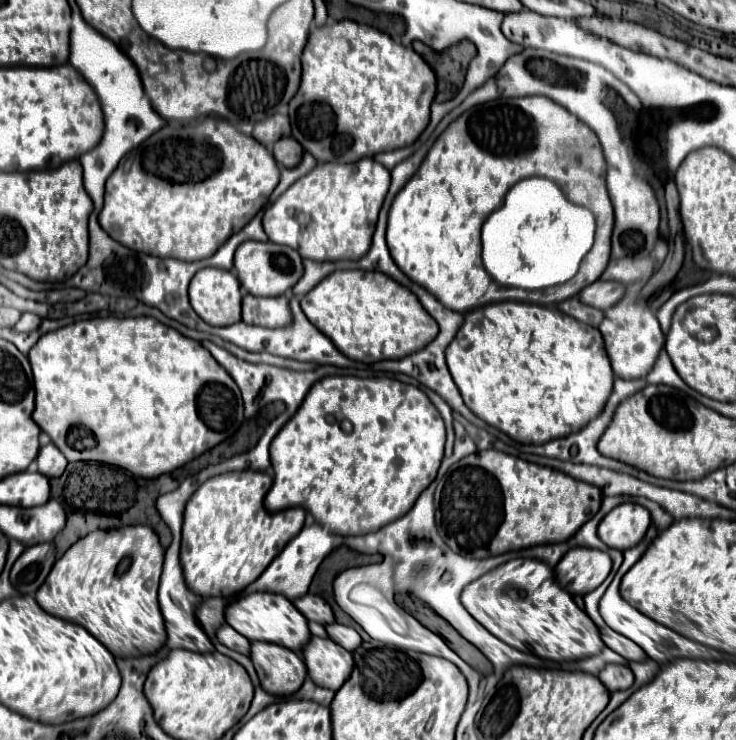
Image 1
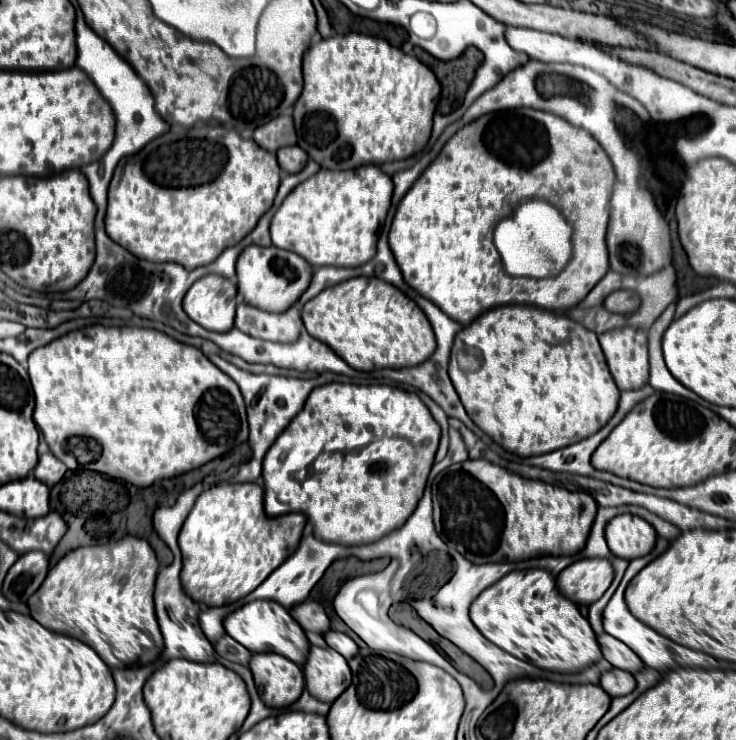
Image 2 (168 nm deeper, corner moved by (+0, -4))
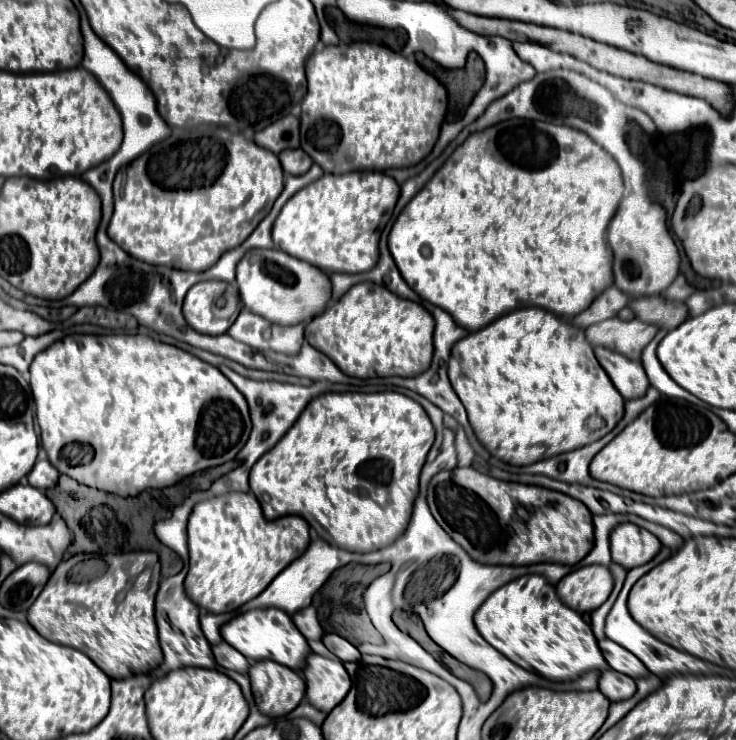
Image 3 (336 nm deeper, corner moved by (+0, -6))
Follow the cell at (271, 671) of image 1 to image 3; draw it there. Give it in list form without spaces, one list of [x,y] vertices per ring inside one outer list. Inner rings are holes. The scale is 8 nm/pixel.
[[[274,660],[252,662],[248,676],[252,682],[256,706],[262,714],[272,718],[292,712],[306,694],[304,680],[294,670]]]

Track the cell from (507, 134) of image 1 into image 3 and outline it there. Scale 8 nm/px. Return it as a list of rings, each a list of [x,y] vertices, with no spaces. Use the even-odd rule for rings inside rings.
[[[512,118],[504,120],[500,124],[494,124],[482,132],[470,134],[454,152],[452,156],[442,164],[442,168],[430,178],[430,182],[406,204],[406,208],[396,218],[392,232],[388,236],[388,246],[394,256],[394,262],[402,274],[402,278],[408,282],[408,286],[426,302],[432,302],[456,320],[462,328],[474,332],[490,324],[492,320],[500,318],[502,314],[526,308],[526,306],[540,306],[546,308],[558,316],[576,316],[578,312],[586,310],[592,300],[606,290],[612,280],[612,252],[608,252],[606,242],[606,228],[610,224],[610,218],[614,216],[618,204],[622,198],[622,176],[616,160],[600,148],[592,138],[588,140],[588,134],[560,124],[550,122],[538,122],[538,120],[524,120],[524,118]]]

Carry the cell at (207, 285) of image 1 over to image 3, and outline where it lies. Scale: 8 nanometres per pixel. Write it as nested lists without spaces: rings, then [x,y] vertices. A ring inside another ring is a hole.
[[[198,282],[186,294],[182,312],[200,334],[224,334],[240,312],[238,292],[228,282]]]

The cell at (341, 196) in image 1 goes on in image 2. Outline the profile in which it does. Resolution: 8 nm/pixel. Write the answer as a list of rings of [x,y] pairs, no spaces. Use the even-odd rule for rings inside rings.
[[[378,166],[320,170],[296,186],[276,210],[270,224],[272,244],[296,252],[314,268],[366,264],[376,254],[378,228],[388,214],[392,190],[392,178]]]

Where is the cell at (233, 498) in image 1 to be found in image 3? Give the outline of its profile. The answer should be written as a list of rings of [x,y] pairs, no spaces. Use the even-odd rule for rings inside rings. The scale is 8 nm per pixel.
[[[232,492],[202,500],[188,520],[190,568],[184,580],[188,598],[212,612],[232,612],[256,598],[308,546],[308,524],[302,516],[266,520],[254,494]]]

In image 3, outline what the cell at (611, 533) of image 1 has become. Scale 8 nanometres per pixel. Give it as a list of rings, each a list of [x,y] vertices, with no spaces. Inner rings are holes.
[[[630,522],[618,524],[610,534],[612,560],[628,570],[650,562],[658,554],[660,546],[660,540],[652,532]]]

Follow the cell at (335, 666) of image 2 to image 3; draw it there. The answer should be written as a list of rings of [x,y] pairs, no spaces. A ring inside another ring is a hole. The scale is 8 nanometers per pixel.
[[[318,654],[308,656],[304,678],[308,702],[322,712],[330,712],[336,704],[340,704],[352,684],[340,660],[330,660]]]

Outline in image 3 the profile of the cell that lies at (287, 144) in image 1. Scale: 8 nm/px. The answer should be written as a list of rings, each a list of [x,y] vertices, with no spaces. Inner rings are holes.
[[[300,148],[284,150],[284,152],[280,152],[278,158],[280,158],[280,164],[282,164],[284,172],[292,174],[292,176],[306,174],[310,170],[310,166],[312,166],[312,158],[304,150],[300,150]]]

